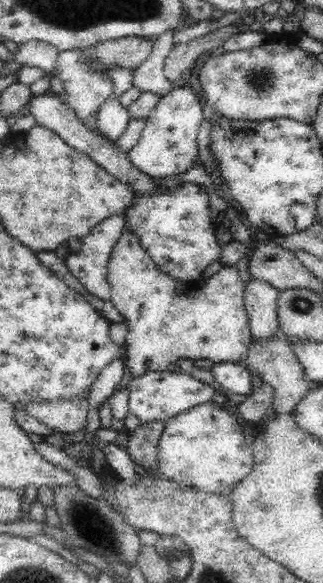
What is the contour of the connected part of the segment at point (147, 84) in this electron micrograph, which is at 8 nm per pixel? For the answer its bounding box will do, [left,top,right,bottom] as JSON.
[132,31,177,97]

